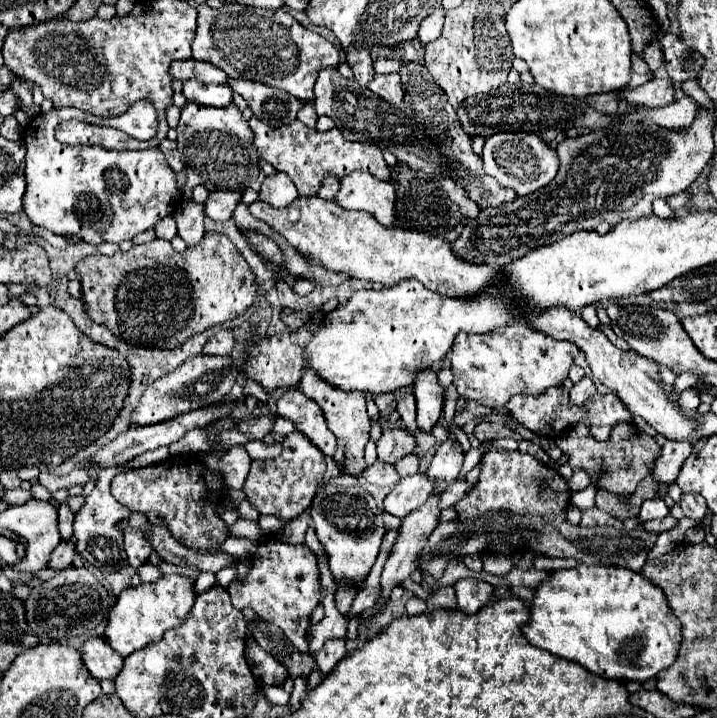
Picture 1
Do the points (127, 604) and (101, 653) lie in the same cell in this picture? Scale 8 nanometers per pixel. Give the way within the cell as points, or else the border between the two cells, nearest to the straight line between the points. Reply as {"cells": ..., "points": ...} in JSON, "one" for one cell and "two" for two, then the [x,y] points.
{"cells":"two","points":[[102,636],[104,638],[104,641],[110,647],[112,647],[112,649],[116,651],[116,653],[119,653],[124,658]]}

